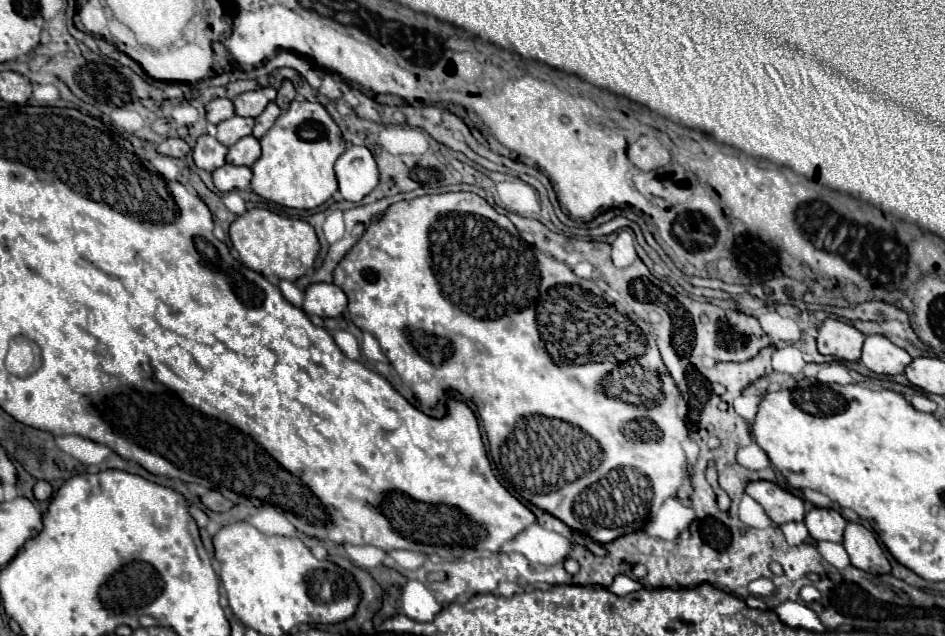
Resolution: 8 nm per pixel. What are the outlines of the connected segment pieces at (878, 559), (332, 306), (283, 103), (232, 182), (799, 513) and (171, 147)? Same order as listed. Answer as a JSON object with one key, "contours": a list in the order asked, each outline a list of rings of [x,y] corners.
{"contours":[[[[848,522],[844,530],[844,540],[842,546],[846,548],[852,566],[870,572],[870,574],[888,574],[890,572],[890,562],[884,556],[880,544],[876,542],[874,534],[864,528],[862,524]]],[[[312,284],[304,296],[304,312],[316,314],[320,318],[336,318],[342,316],[348,306],[348,298],[344,290],[336,284]]],[[[284,80],[284,82],[282,82],[282,86],[280,86],[280,90],[278,90],[276,104],[278,104],[282,110],[286,110],[286,108],[290,106],[290,102],[294,100],[294,96],[296,96],[296,92],[294,92],[292,82],[290,82],[290,80]]],[[[224,164],[212,172],[212,180],[222,194],[230,190],[248,190],[252,180],[252,170],[246,166]]],[[[756,480],[746,486],[746,494],[750,494],[756,502],[762,504],[768,518],[782,526],[786,522],[802,522],[804,520],[804,500],[794,496],[788,490],[782,490],[774,482]]],[[[166,138],[158,144],[158,152],[172,158],[184,158],[190,152],[190,146],[182,138]]]]}

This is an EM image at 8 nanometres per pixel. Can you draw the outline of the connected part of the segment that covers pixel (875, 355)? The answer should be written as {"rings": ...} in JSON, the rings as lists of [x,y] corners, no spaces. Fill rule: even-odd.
{"rings":[[[872,334],[866,336],[864,340],[860,362],[876,374],[894,376],[894,374],[902,374],[904,368],[912,362],[912,358],[906,350],[892,344],[886,336]]]}

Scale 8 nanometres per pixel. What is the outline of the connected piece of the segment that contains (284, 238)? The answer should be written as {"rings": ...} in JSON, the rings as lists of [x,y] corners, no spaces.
{"rings":[[[252,208],[238,216],[230,226],[230,240],[248,268],[264,274],[266,278],[276,276],[290,282],[302,278],[306,270],[314,266],[320,252],[320,242],[308,222],[290,220],[289,217],[274,214],[264,208]]]}

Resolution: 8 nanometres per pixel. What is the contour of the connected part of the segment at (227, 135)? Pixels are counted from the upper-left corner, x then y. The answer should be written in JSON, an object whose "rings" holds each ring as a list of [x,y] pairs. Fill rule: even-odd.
{"rings":[[[232,116],[224,122],[218,124],[218,134],[216,140],[222,142],[224,146],[232,146],[234,142],[238,142],[240,138],[252,134],[254,128],[254,120],[252,118],[242,118],[242,116]]]}

